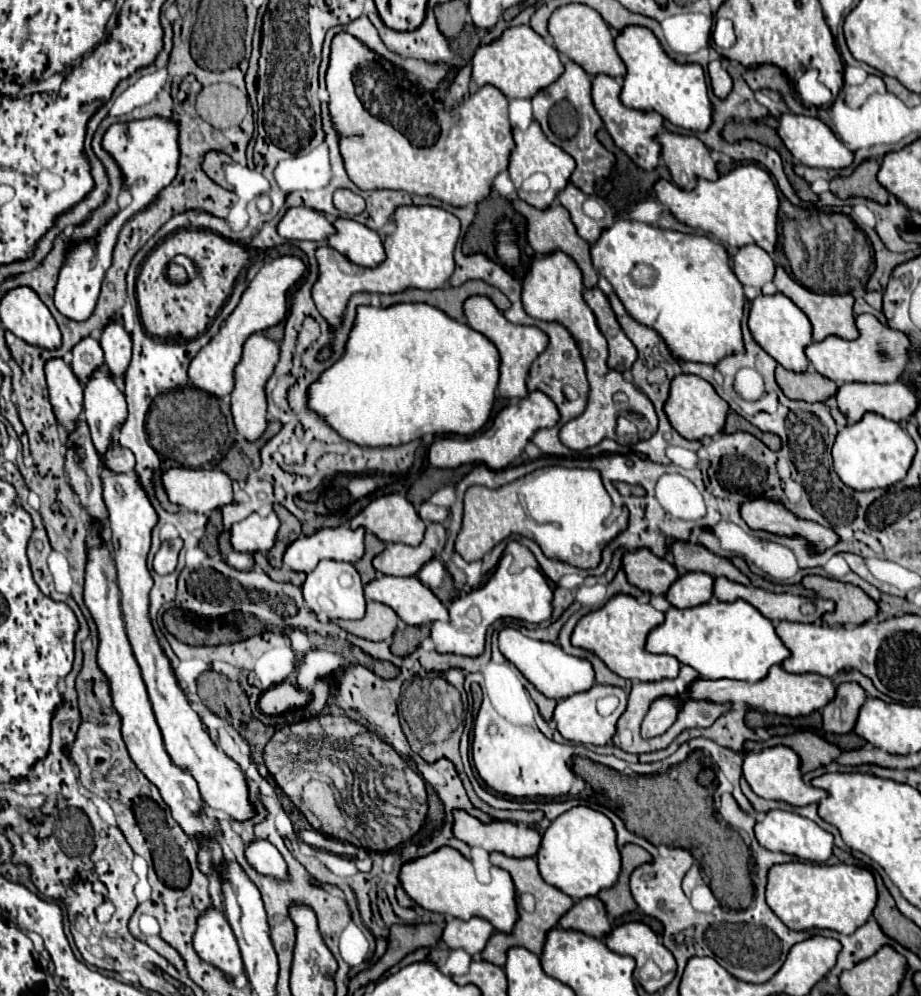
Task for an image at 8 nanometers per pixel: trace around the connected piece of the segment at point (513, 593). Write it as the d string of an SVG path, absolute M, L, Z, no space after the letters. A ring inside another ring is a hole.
M504 554L498 562L496 572L486 584L460 596L450 606L448 622L434 622L430 628L430 638L438 652L442 654L462 654L462 656L480 656L484 652L486 630L498 618L518 618L524 622L544 622L552 614L552 588L548 586L544 574L538 568L522 568L520 572L510 572L512 554Z

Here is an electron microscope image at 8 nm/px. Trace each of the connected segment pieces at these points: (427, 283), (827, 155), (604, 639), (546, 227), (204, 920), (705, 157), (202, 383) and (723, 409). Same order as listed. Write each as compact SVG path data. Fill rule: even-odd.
M406 206L394 212L392 222L396 224L396 234L384 238L386 258L374 268L356 266L346 256L330 246L316 248L318 280L312 288L312 300L318 312L332 324L338 326L342 312L350 294L354 292L374 292L374 294L394 294L406 288L434 290L440 288L454 272L454 246L460 238L460 220L438 206Z
M786 112L782 116L776 118L778 122L778 136L784 142L784 146L792 152L792 156L806 166L812 168L846 168L852 164L852 152L834 136L834 132L818 118L810 118L810 116L798 116L792 112Z
M614 596L602 608L582 616L572 632L572 646L594 652L614 674L638 680L638 682L656 682L664 678L676 678L680 662L674 656L656 656L644 650L646 636L652 628L664 622L664 614L654 610L650 604L642 604L630 596Z
M516 198L516 200L512 200L512 208L526 218L526 238L528 238L530 246L534 248L534 252L536 252L538 256L550 254L550 252L554 252L554 250L566 252L566 254L572 256L574 262L580 266L582 276L584 276L584 286L586 286L586 288L594 288L594 286L596 286L598 274L596 274L596 270L594 270L594 266L592 266L592 262L590 262L590 244L586 244L586 240L582 240L582 238L578 236L572 220L570 220L568 210L566 210L560 202L552 202L546 210L538 210L538 208L528 206L524 200L518 200L518 198Z
M216 906L200 916L198 930L194 934L194 950L204 962L218 968L228 980L234 980L244 972L234 932L224 912Z
M664 130L658 134L658 144L662 144L660 154L676 186L692 190L696 186L696 178L718 178L718 170L714 160L710 158L710 150L696 136L682 136Z
M280 256L280 258L274 258L274 260L260 266L256 276L248 282L248 288L242 292L238 306L220 326L218 334L190 362L188 378L196 388L202 388L204 392L210 392L218 398L232 392L232 388L234 388L234 366L240 362L244 340L250 334L262 332L264 328L270 328L270 326L278 324L280 320L284 320L286 310L288 310L286 294L302 278L304 272L306 272L306 266L296 256Z
M680 374L674 376L670 384L670 396L664 404L664 412L670 420L670 426L684 436L686 440L700 440L704 436L714 436L724 428L724 420L728 414L728 404L716 394L710 382L690 376L690 374Z

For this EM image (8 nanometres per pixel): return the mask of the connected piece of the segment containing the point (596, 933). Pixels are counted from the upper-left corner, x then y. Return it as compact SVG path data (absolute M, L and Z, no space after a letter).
M588 896L578 900L566 916L558 922L560 928L566 930L578 930L594 938L602 938L610 932L610 922L606 920L606 910L604 904L596 896Z

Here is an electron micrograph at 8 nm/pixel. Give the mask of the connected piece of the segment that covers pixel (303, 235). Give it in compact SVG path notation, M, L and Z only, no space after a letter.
M288 208L278 222L278 234L286 240L324 240L334 234L334 226L310 208Z

